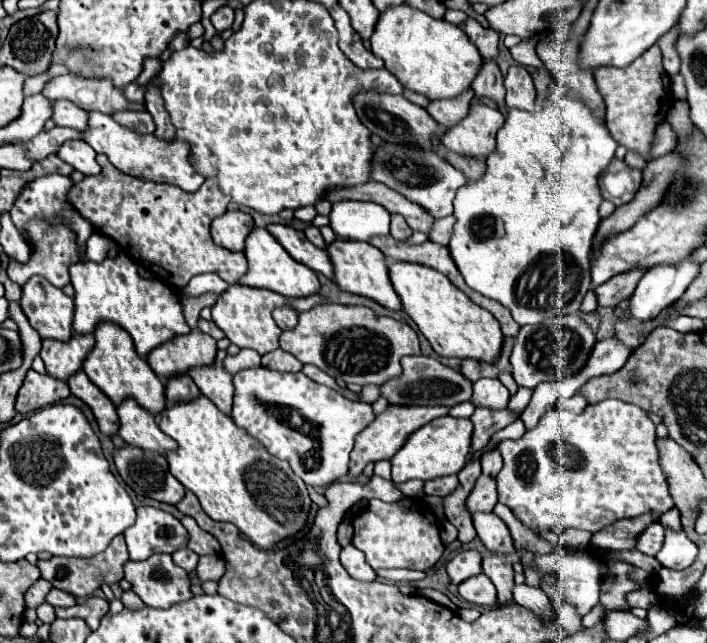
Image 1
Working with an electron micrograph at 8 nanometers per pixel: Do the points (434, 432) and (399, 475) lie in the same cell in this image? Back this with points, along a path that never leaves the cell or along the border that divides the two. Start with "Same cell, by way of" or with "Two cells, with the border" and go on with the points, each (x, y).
Same cell, by way of (441, 438), (430, 448), (418, 466)

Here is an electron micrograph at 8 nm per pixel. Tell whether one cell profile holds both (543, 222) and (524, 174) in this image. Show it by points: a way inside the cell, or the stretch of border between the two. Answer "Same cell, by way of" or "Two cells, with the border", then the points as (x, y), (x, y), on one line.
Same cell, by way of (523, 200)

